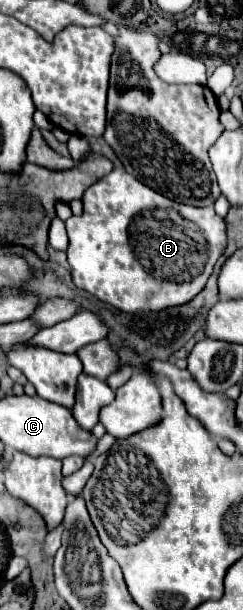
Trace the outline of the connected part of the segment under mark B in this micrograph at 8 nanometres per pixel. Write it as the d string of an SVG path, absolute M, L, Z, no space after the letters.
M113 168L107 176L103 176L103 180L97 180L95 184L91 184L91 188L87 188L83 192L83 214L81 216L71 216L65 226L67 226L67 234L69 234L69 248L67 248L67 256L69 256L69 264L71 264L71 278L73 284L93 296L97 296L101 302L115 306L121 312L161 312L163 308L175 308L179 304L187 304L187 300L193 300L197 296L199 290L203 290L203 284L209 280L215 262L223 256L225 246L227 246L227 236L225 236L225 220L221 216L217 216L217 212L213 208L193 208L193 206L185 206L185 204L177 204L161 194L157 194L155 190L151 190L149 186L141 184L137 178L133 178L131 174L127 174L123 168Z

